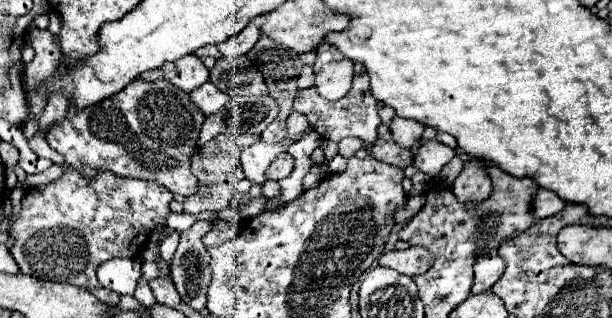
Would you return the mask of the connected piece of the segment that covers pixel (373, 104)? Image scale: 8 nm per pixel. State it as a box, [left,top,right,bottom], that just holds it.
[294,64,382,144]

